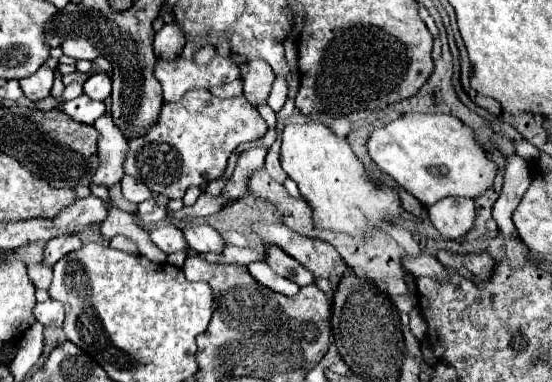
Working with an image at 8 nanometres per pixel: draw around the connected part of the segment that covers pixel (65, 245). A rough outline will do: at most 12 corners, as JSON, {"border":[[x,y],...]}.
{"border":[[79,234],[55,236],[45,246],[43,262],[53,266],[83,246]]}

